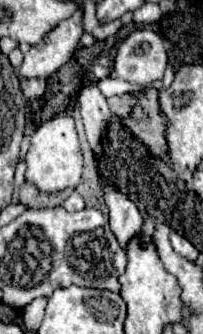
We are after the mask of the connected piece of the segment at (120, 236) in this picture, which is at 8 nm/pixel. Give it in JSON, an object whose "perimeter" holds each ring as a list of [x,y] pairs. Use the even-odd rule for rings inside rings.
{"perimeter":[[[101,181],[101,187],[103,187],[103,191],[105,191],[105,203],[107,203],[107,207],[109,207],[109,225],[111,225],[111,231],[113,231],[113,235],[117,237],[119,245],[121,245],[123,249],[127,249],[127,245],[129,245],[135,237],[141,237],[143,215],[139,213],[139,209],[137,209],[137,213],[133,213],[133,207],[135,207],[133,201],[129,201],[129,197],[125,197],[123,193],[115,191],[113,185],[105,185],[105,181]]]}

